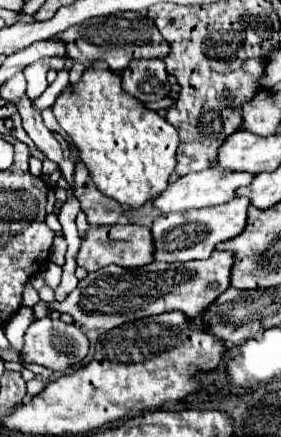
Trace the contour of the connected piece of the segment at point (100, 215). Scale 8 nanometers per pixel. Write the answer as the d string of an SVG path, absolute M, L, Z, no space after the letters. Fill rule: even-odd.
M76 162L76 174L74 174L74 184L76 184L76 198L80 200L80 208L88 218L90 226L114 226L120 220L122 206L114 202L112 198L106 198L98 192L94 182L88 178L88 170L84 168L82 162Z

